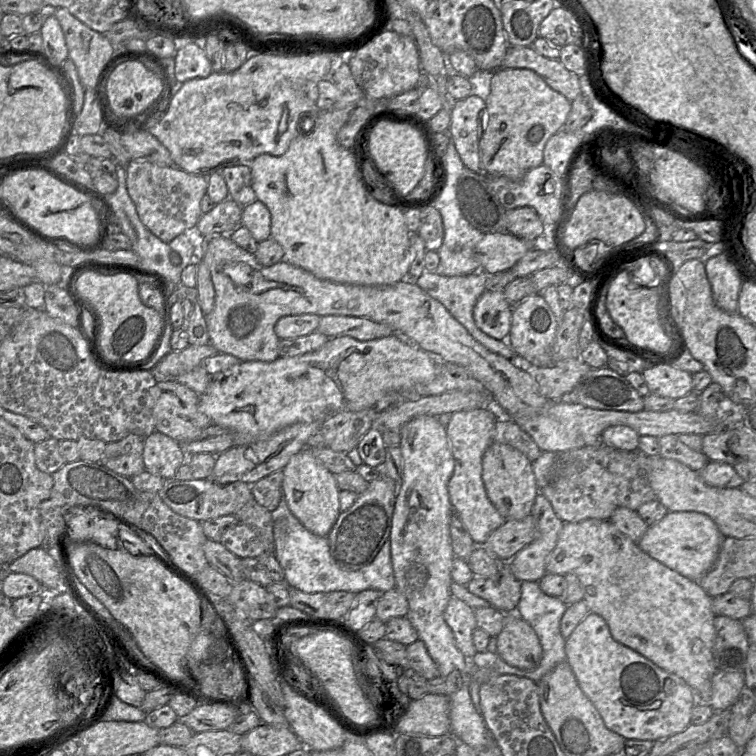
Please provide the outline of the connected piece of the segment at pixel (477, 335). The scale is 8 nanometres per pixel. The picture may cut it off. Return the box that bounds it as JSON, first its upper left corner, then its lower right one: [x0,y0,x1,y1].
[415,271,520,363]

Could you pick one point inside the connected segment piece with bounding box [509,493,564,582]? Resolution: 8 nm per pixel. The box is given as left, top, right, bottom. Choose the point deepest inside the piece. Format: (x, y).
(529, 564)

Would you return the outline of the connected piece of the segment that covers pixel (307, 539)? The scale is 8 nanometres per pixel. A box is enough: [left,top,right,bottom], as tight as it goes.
[271,496,396,594]

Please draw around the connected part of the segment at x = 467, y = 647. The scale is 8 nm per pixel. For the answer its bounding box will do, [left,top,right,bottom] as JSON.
[444,596,477,659]

